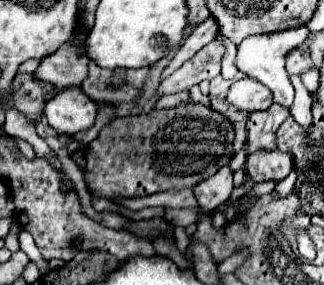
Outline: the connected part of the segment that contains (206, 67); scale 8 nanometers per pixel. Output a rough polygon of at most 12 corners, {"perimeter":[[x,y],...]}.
{"perimeter":[[210,41],[162,81],[162,95],[190,89],[220,75],[226,45]]}

